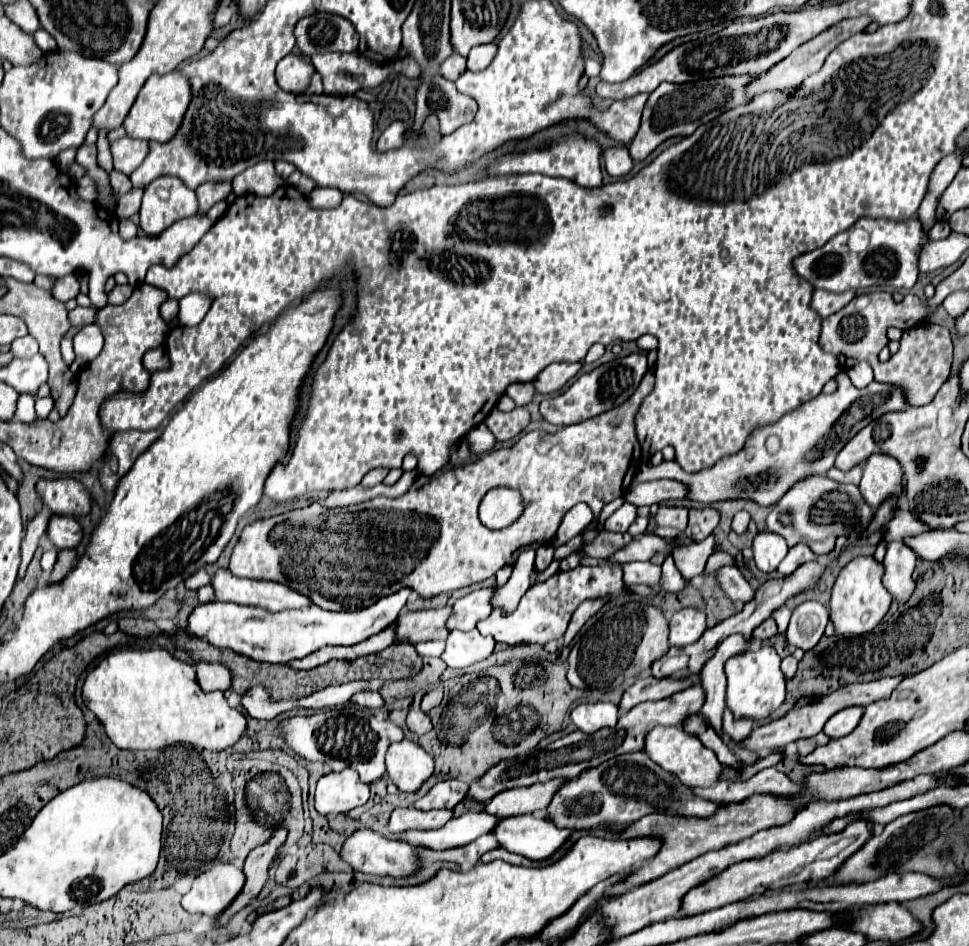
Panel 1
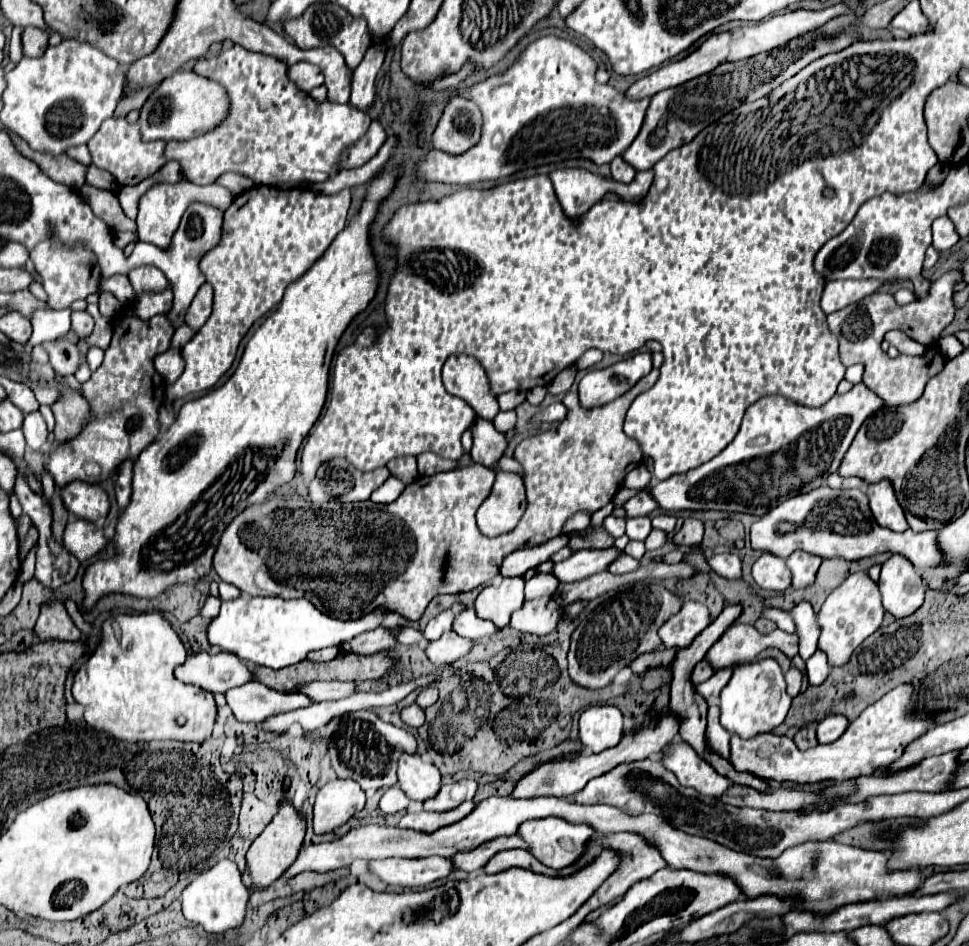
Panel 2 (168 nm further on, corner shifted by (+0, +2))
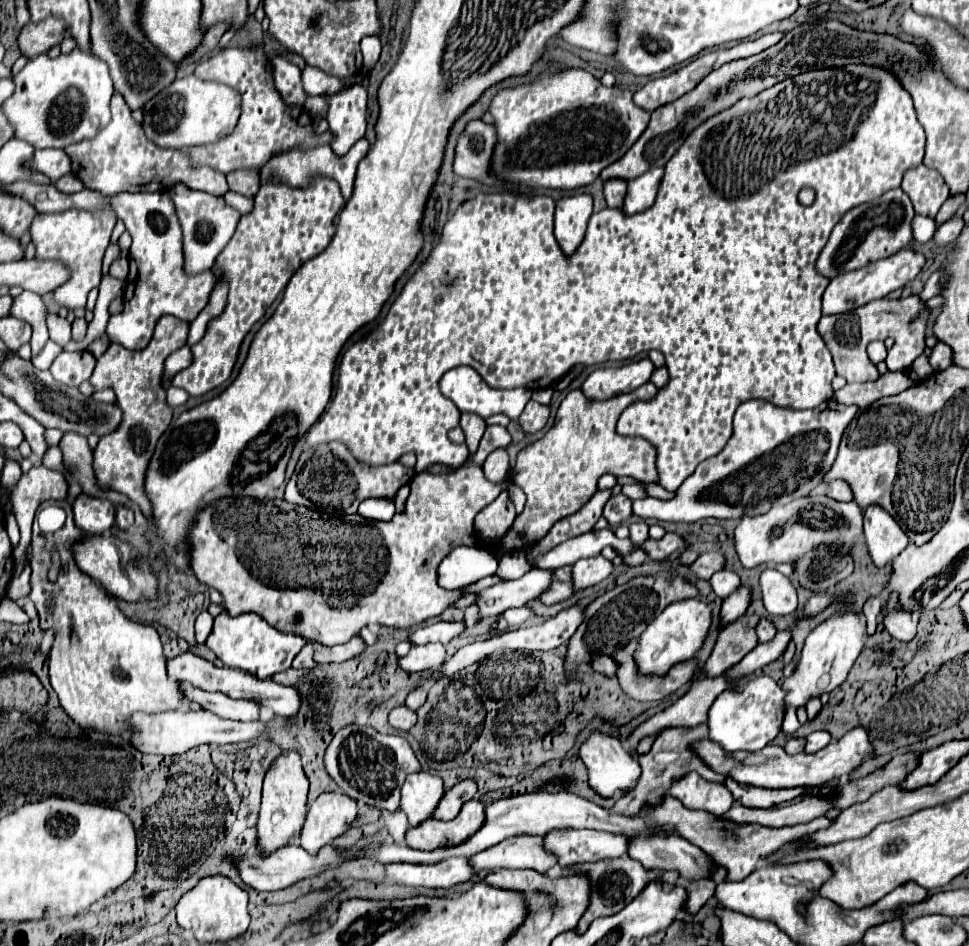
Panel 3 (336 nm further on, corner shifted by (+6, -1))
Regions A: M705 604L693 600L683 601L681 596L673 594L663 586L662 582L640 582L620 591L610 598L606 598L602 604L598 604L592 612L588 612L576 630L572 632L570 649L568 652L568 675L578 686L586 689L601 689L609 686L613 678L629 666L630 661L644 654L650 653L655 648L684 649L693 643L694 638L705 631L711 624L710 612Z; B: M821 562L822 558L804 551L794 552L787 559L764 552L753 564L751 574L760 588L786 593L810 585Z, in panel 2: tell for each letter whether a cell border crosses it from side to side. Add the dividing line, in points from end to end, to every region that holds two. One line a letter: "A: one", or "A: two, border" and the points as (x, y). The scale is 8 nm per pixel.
A: two, border (683, 601), (680, 609), (657, 630), (662, 646)
B: two, border (785, 559), (785, 564), (791, 574), (791, 588)

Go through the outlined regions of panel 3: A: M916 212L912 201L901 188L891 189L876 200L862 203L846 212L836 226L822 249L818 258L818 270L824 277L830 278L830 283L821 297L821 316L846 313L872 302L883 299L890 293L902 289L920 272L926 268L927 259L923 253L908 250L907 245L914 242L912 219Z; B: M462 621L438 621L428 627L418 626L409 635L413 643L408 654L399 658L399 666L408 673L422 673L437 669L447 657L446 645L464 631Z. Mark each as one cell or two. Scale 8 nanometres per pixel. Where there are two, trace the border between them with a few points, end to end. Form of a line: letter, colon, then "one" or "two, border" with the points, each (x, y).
A: two, border (906, 249), (898, 250), (889, 257), (872, 261), (858, 269), (836, 274), (831, 279)
B: two, border (413, 646), (415, 644), (435, 641), (441, 642), (444, 646)

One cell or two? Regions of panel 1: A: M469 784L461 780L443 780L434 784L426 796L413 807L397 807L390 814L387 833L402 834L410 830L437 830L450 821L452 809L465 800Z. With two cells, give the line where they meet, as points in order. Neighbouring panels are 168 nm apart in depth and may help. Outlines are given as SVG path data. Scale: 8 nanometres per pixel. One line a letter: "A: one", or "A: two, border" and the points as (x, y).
A: two, border (412, 807), (420, 810), (432, 808), (451, 809)

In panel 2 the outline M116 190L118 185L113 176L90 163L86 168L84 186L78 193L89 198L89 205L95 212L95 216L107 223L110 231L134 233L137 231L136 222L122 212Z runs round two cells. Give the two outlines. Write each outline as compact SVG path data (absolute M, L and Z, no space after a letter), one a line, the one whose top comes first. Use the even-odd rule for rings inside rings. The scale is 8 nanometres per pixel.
M92 163L86 168L85 183L94 188L111 191L118 190L118 185L115 183L113 176L109 172L106 172L106 170L97 168Z
M84 183L84 186L78 193L89 198L89 205L92 211L95 212L95 216L107 223L110 231L113 231L113 233L121 231L134 233L137 231L135 220L128 218L122 212L116 191L94 188Z

